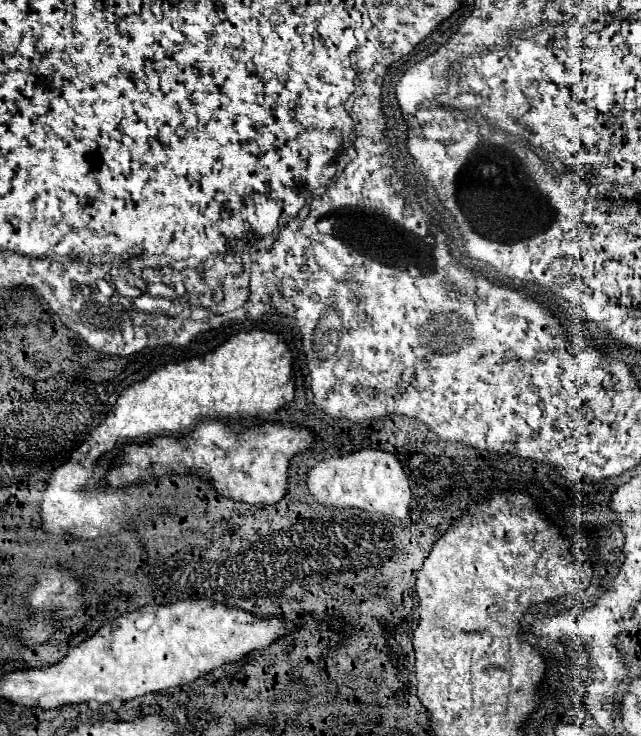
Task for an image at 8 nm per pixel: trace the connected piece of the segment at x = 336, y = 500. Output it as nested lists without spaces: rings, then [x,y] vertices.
[[[364,450],[358,452],[358,456],[334,456],[332,460],[322,460],[308,468],[306,486],[312,498],[330,510],[356,508],[392,518],[408,516],[410,486],[404,482],[404,470],[398,458],[384,450]]]

